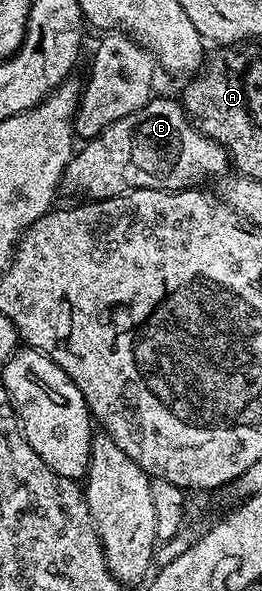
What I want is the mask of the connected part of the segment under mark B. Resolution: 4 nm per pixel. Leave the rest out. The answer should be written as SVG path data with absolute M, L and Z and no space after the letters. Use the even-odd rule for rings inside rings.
M149 99L147 105L130 113L130 117L122 117L122 121L114 121L98 137L87 140L84 148L77 150L72 160L66 165L62 180L63 190L72 195L84 195L85 200L99 201L115 195L124 195L128 191L138 189L158 189L159 191L186 191L199 188L207 179L219 180L230 171L228 150L220 143L215 143L194 126L188 118L187 111L179 102L172 99Z

